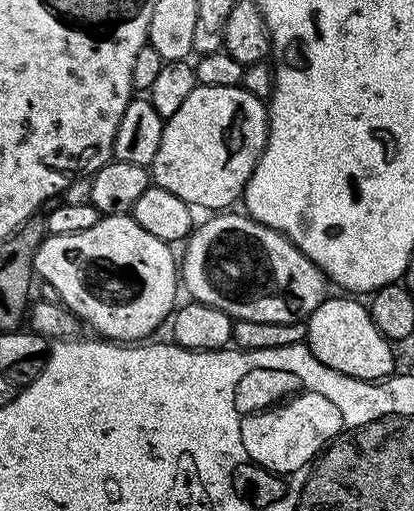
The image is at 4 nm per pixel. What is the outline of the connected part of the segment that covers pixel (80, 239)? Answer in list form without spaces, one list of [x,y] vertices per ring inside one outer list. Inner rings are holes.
[[[133,215],[102,216],[96,226],[88,226],[88,230],[80,230],[76,234],[47,235],[36,250],[34,270],[42,284],[56,290],[62,307],[85,327],[87,324],[94,331],[91,333],[111,342],[142,342],[153,337],[150,335],[171,319],[179,303],[180,264],[176,256],[174,260],[174,252],[170,248],[173,247],[167,241],[156,238],[156,234],[148,234],[144,226],[136,223]]]

